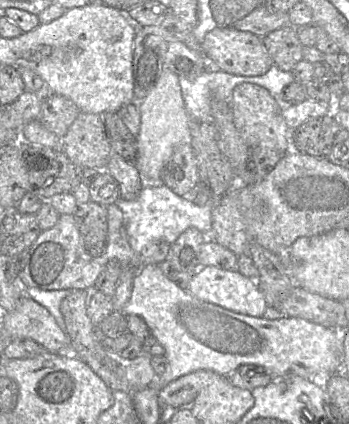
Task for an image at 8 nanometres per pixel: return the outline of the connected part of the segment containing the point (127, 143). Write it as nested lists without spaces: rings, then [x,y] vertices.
[[[108,112],[103,114],[103,118],[110,138],[112,153],[122,156],[128,162],[135,163],[138,144],[119,113]]]

